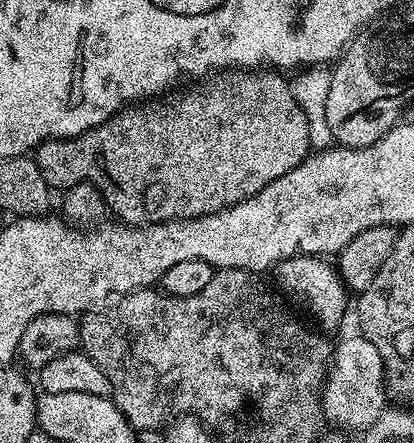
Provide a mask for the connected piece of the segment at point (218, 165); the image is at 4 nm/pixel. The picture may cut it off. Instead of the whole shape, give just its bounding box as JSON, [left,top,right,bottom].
[33,71,313,225]

